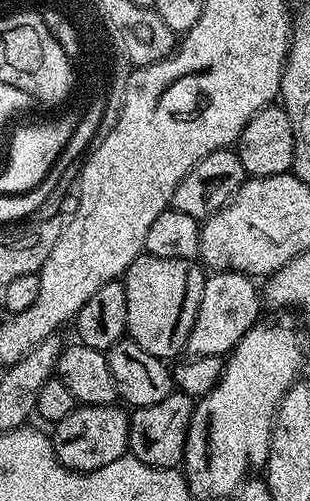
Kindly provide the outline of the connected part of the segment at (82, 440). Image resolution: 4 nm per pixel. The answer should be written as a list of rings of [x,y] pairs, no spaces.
[[[78,405],[63,420],[52,427],[51,441],[58,460],[68,470],[94,470],[111,464],[111,460],[126,457],[129,448],[129,414],[121,411],[120,405],[83,406]]]

